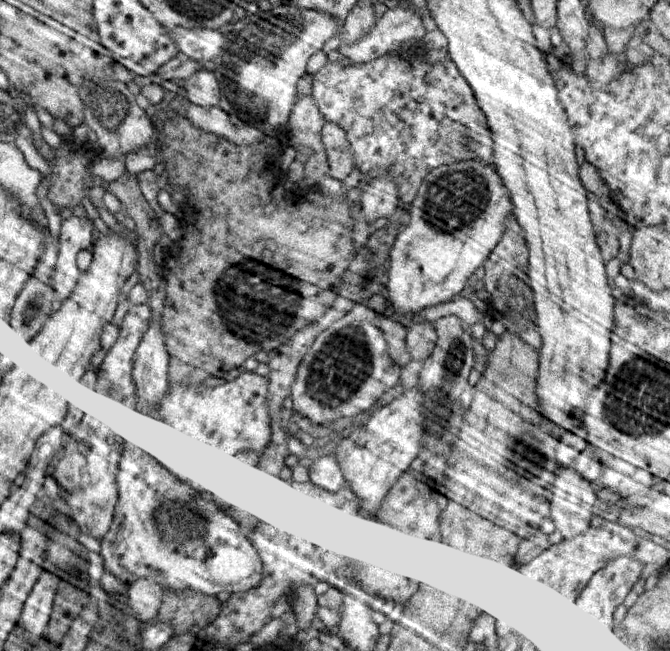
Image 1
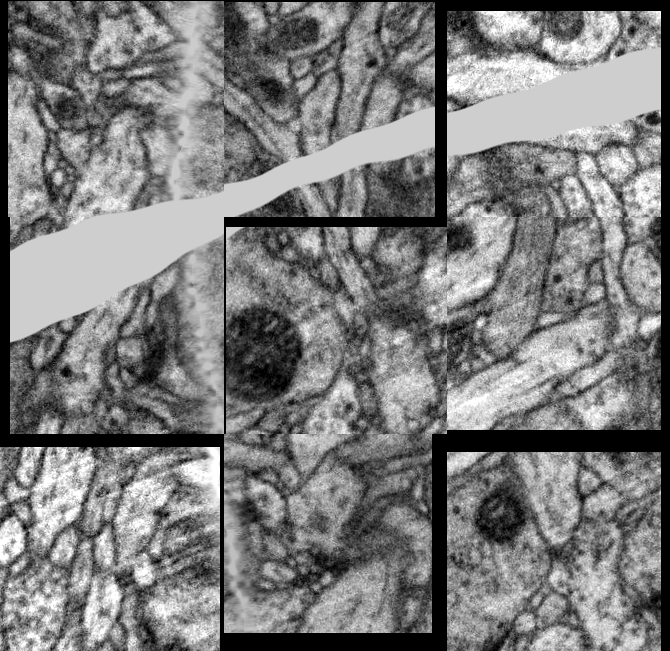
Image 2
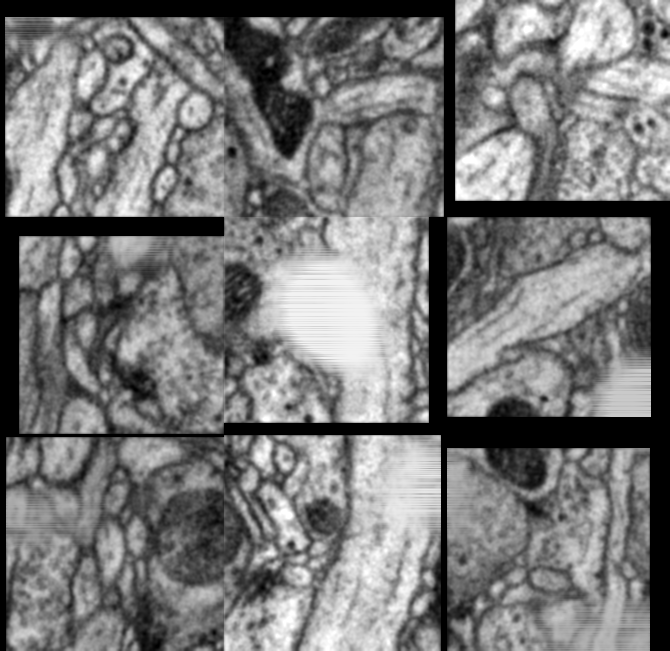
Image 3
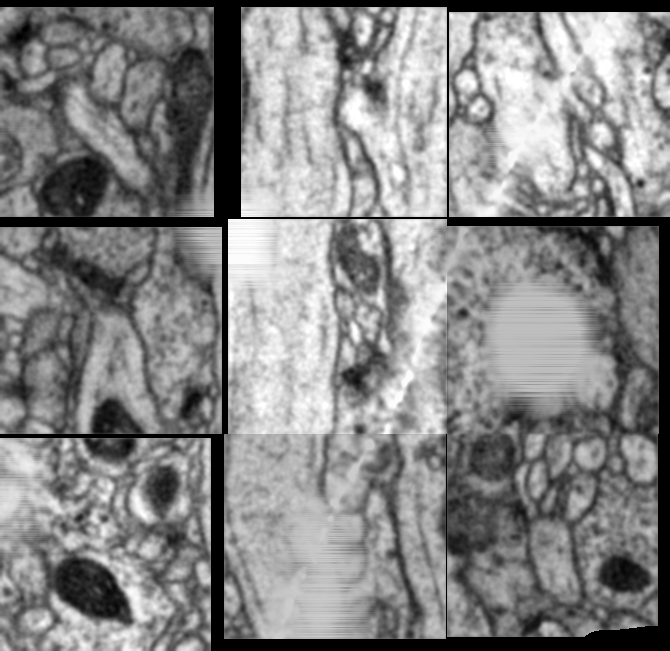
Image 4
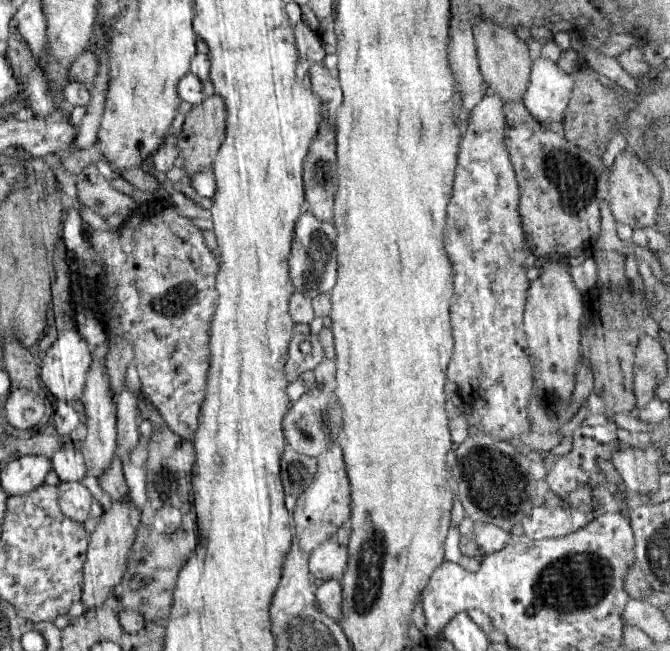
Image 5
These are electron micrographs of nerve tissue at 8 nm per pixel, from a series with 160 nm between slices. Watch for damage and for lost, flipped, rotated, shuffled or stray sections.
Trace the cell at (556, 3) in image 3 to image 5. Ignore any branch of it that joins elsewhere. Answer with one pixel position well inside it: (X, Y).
(546, 96)

